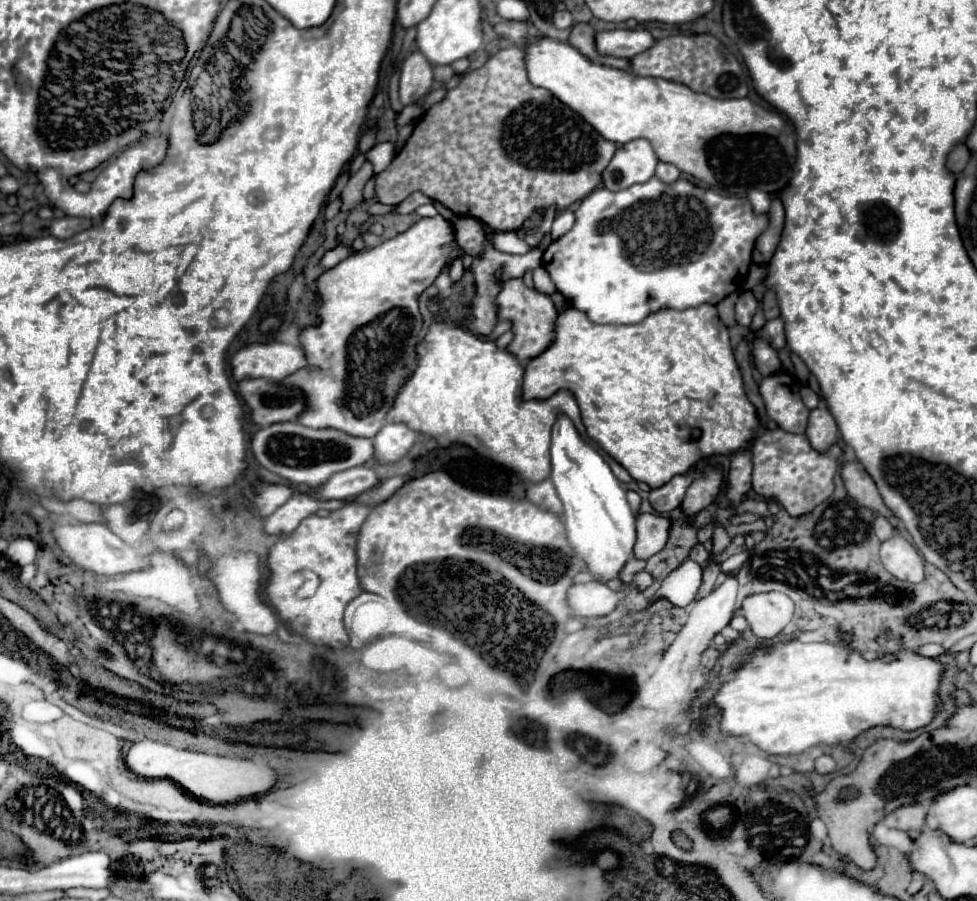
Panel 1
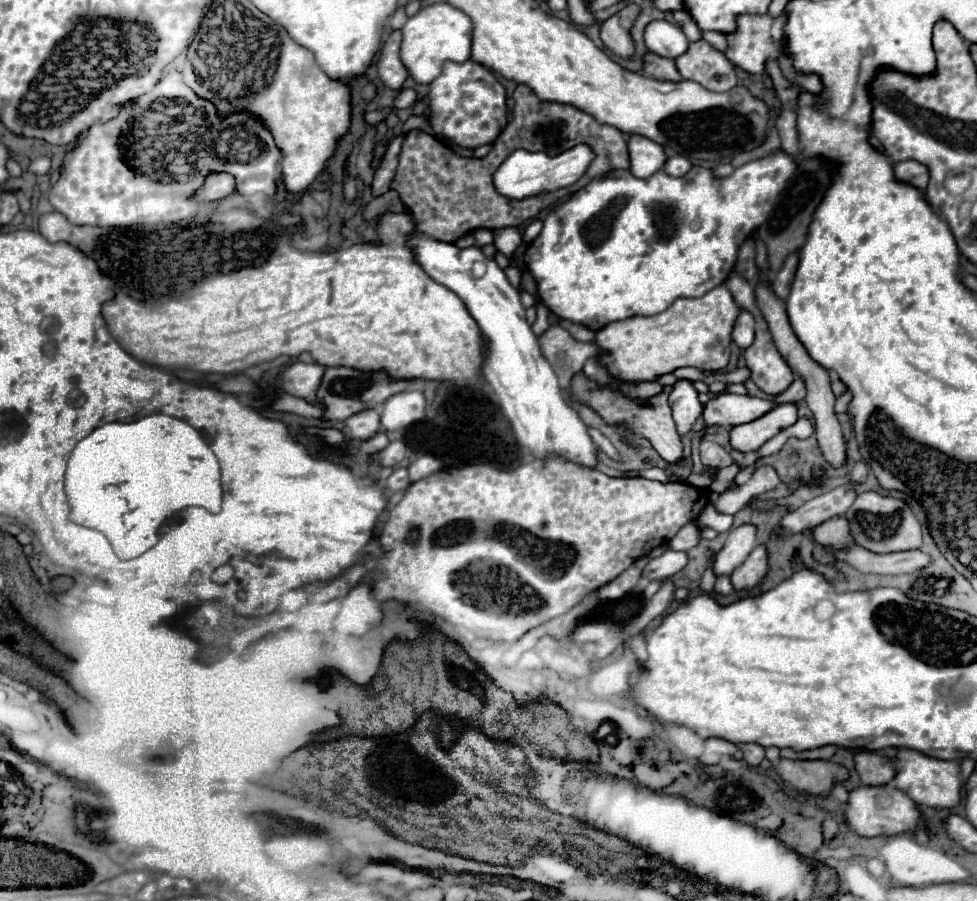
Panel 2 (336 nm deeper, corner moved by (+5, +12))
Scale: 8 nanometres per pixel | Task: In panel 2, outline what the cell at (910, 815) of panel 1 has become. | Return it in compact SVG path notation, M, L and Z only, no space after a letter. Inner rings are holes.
M859 752L855 754L855 762L855 768L865 786L889 784L897 774L893 762L877 752Z

